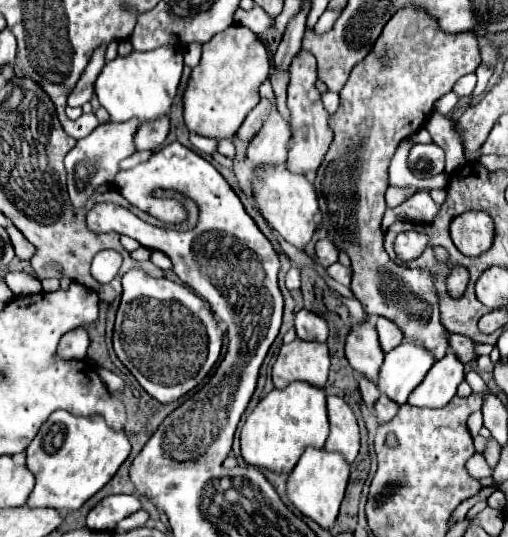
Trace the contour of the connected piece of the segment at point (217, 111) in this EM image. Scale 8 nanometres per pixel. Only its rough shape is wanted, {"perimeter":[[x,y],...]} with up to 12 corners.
{"perimeter":[[232,24],[202,46],[184,122],[232,138],[260,102],[266,44]]}

